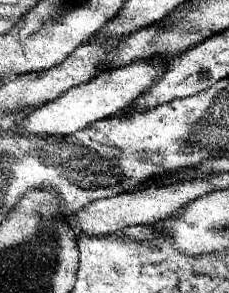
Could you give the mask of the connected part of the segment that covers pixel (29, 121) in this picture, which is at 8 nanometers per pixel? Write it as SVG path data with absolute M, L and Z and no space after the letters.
M158 57L158 59L150 59L150 61L138 61L138 63L132 63L128 67L102 71L94 79L90 79L88 83L76 85L68 93L64 93L62 97L34 109L30 115L24 117L24 125L18 133L24 137L28 137L28 135L36 135L36 137L74 135L76 131L88 127L90 123L94 123L98 119L112 117L112 115L120 113L122 109L130 107L132 101L138 95L142 95L156 81L156 77L160 77L166 71L164 65L166 65L166 61L162 61L162 57Z

